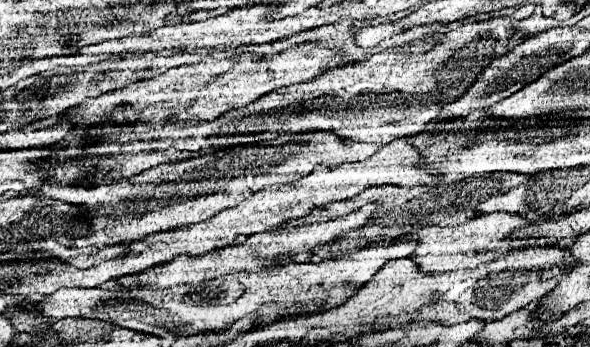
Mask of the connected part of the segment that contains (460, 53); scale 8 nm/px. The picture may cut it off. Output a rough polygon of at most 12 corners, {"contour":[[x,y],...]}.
{"contour":[[505,18],[331,68],[185,136],[421,134],[515,36]]}

